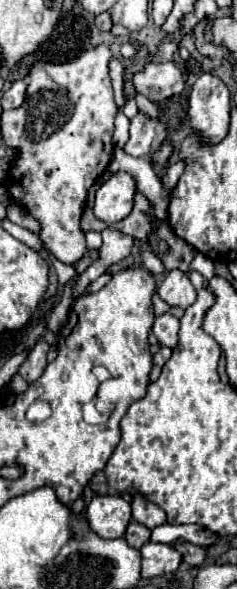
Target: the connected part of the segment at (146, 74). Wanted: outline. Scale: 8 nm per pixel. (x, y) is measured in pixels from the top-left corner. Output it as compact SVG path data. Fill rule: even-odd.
M147 62L141 72L133 74L133 86L137 94L149 100L161 102L183 90L183 74L175 62Z

